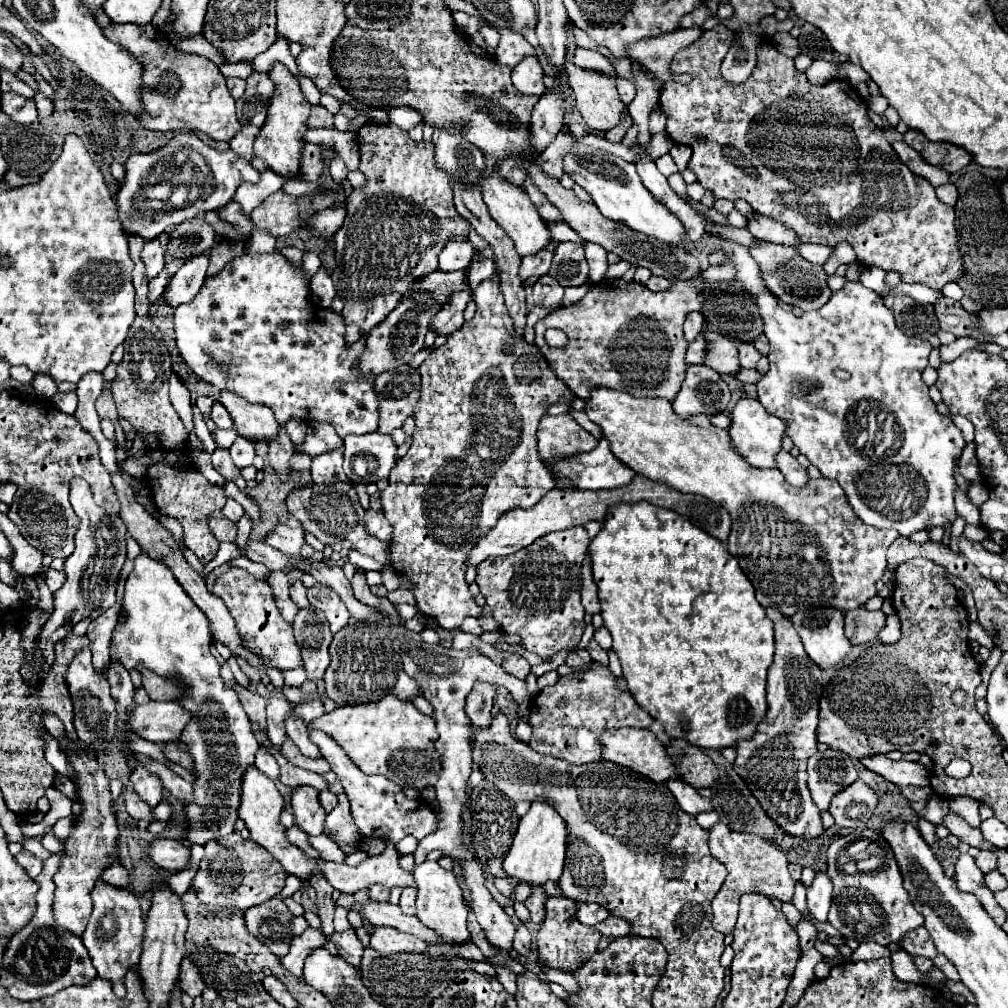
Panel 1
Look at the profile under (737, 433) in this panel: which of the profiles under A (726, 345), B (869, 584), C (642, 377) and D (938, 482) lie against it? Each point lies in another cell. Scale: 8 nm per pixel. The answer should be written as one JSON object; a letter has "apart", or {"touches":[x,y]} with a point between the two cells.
{"A":"apart","B":{"touches":[744,456]},"C":"apart","D":{"touches":[773,414]}}

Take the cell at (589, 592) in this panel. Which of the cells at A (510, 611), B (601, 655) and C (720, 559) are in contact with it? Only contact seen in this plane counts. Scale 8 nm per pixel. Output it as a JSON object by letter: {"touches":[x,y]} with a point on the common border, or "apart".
{"A":{"touches":[580,583]},"B":"apart","C":{"touches":[594,581]}}

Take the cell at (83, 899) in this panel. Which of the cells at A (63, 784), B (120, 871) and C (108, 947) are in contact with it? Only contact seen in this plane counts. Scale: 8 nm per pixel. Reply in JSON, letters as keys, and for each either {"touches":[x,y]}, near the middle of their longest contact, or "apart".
{"A":{"touches":[77,790]},"B":{"touches":[107,866]},"C":{"touches":[93,906]}}

